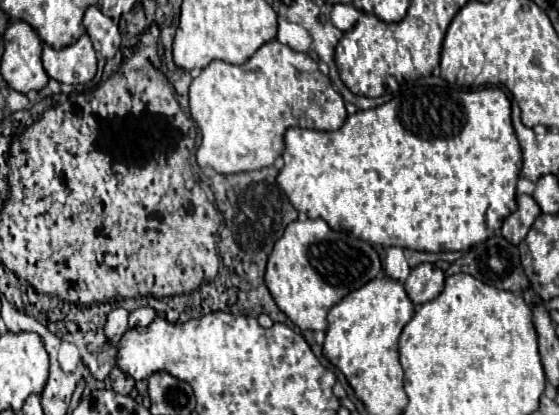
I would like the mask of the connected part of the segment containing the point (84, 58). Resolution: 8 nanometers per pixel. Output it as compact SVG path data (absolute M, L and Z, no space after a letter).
M84 34L78 42L62 50L44 46L42 64L44 64L46 74L62 84L90 82L96 74L96 52L92 48L90 36Z

